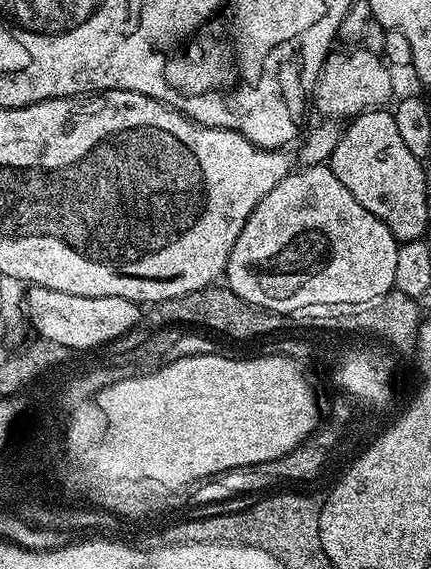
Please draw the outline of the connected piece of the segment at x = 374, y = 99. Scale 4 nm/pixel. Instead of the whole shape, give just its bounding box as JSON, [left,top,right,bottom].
[312,47,394,119]

